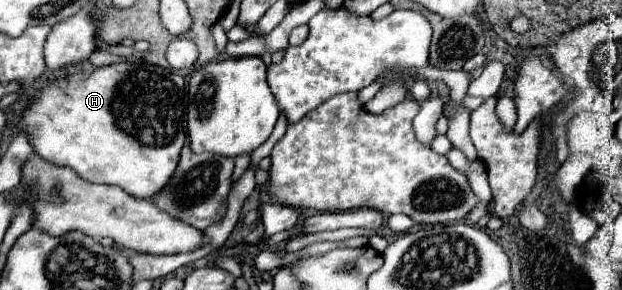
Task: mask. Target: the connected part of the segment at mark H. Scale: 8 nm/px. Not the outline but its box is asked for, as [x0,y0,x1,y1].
[20,62,186,200]

